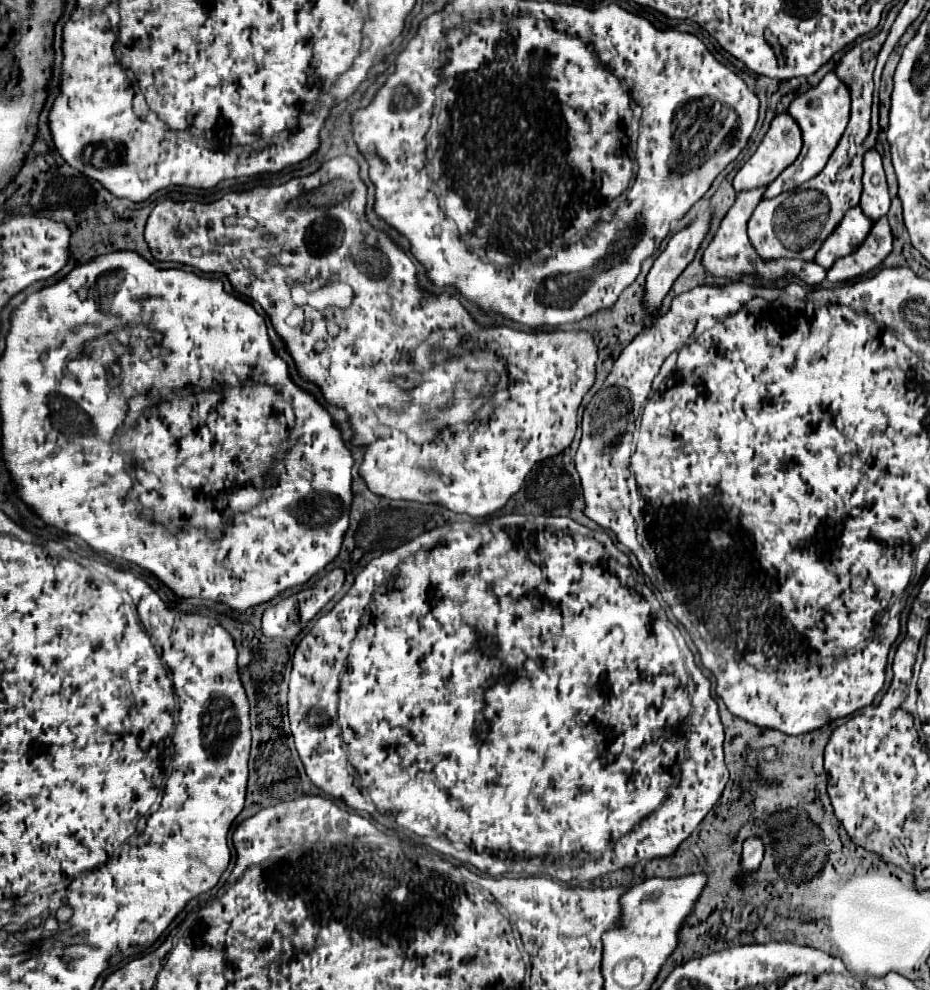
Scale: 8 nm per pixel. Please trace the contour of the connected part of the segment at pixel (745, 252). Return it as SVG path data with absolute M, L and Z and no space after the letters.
M759 187L759 189L749 189L749 191L741 191L733 203L733 207L727 211L727 215L721 219L719 223L719 229L715 231L713 239L709 241L709 245L705 247L703 251L703 257L701 257L701 265L705 269L705 273L713 275L713 277L733 277L733 275L739 275L739 273L757 273L757 267L759 267L759 275L767 275L767 261L763 261L755 249L751 247L749 243L749 237L747 237L747 221L753 213L753 209L757 207L757 203L761 201L763 197L763 191L765 187Z

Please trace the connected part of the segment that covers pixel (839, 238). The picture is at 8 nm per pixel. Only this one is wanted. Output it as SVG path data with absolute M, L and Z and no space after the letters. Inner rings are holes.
M861 207L849 209L841 219L841 223L835 227L833 235L825 239L825 243L821 245L821 251L817 251L817 259L813 261L817 261L823 269L829 269L839 257L853 253L865 241L871 227L873 227L873 221L863 215Z

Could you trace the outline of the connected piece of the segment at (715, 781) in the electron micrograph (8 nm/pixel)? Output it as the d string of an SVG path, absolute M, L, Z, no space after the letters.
M509 513L509 515L499 515L499 517L493 517L493 519L485 521L485 527L483 527L483 523L469 523L469 525L461 525L461 527L445 525L445 527L439 527L439 529L431 529L431 531L415 537L413 541L409 541L409 543L373 559L357 575L353 587L343 595L343 599L327 615L323 615L315 623L315 627L297 645L295 655L293 655L291 681L289 681L289 719L291 719L291 733L295 737L295 747L299 751L299 757L305 765L305 771L307 771L309 779L321 791L319 797L329 797L341 809L347 809L349 813L353 813L353 815L357 813L359 817L367 819L369 823L373 823L373 827L377 827L381 837L395 835L409 845L423 845L429 853L435 853L443 859L461 855L459 861L463 861L463 863L465 863L465 859L471 859L471 856L485 856L485 859L481 859L481 869L487 869L487 873L493 875L493 877L497 877L497 875L549 875L549 867L553 867L553 875L549 875L549 877L553 877L557 881L563 881L563 883L581 883L581 881L589 881L589 879L595 879L599 875L611 873L615 869L621 869L625 865L633 865L633 863L643 861L643 859L651 861L651 859L657 859L657 857L673 855L675 849L679 847L679 843L695 831L695 827L701 823L701 819L719 801L721 791L725 789L725 785L729 781L729 771L727 771L725 761L723 761L723 725L721 725L721 719L719 719L717 703L715 703L715 699L711 697L711 691L709 691L709 687L711 687L711 683L709 683L710 674L711 672L702 665L699 651L695 647L693 639L689 637L687 629L677 621L671 607L663 601L663 595L659 593L655 597L655 593L645 585L645 579L639 577L635 567L631 565L629 557L623 551L617 549L617 545L613 543L613 539L607 533L579 525L567 516L535 516Z

